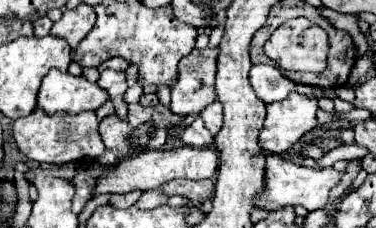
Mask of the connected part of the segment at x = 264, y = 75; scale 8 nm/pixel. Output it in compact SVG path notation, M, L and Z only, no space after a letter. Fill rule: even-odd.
M252 65L250 69L250 83L256 91L256 95L264 101L264 103L274 103L280 101L284 97L288 97L292 91L304 93L308 97L312 97L312 89L308 85L296 85L290 79L286 79L280 69L272 67L272 65Z

